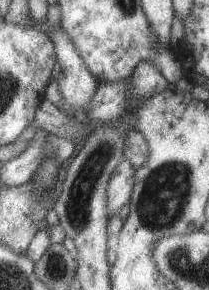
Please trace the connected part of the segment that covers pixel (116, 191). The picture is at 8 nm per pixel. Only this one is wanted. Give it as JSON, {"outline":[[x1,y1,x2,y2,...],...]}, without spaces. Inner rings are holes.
{"outline":[[124,159,118,165,108,189,108,211,111,215,120,213,124,205,131,203,136,185,136,167,130,159]]}

